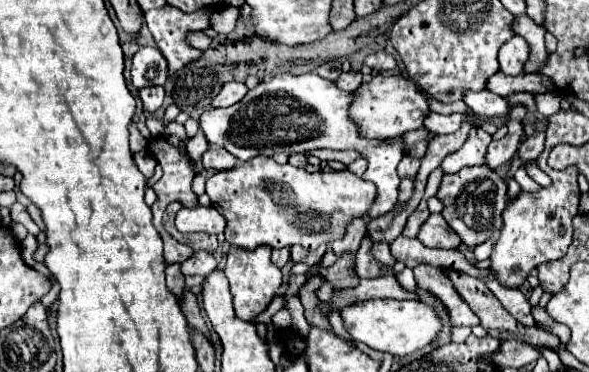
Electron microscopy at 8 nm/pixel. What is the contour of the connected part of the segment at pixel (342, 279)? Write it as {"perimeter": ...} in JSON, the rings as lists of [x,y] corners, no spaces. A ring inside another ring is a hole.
{"perimeter":[[[344,255],[342,259],[338,259],[338,261],[336,261],[332,267],[328,267],[328,269],[322,269],[320,265],[314,265],[308,275],[320,273],[326,281],[334,283],[336,289],[340,289],[340,287],[354,287],[354,285],[358,285],[358,275],[350,269],[350,265],[352,265],[352,257],[350,257],[350,255]]]}

